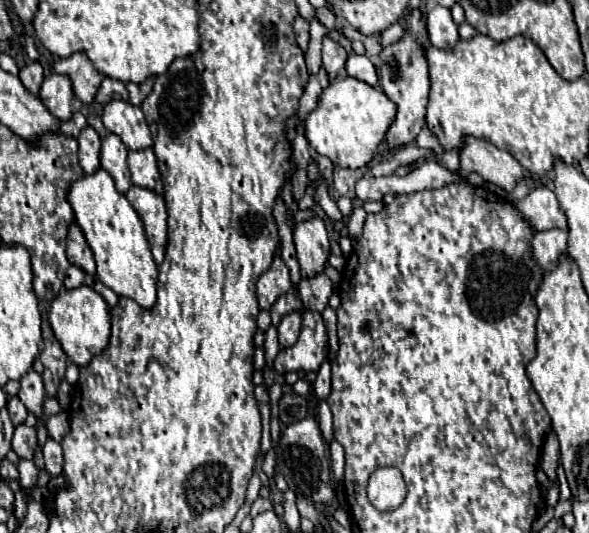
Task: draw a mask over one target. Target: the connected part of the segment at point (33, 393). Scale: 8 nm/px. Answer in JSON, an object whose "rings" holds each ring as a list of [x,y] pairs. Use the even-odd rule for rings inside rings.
{"rings":[[[33,369],[27,371],[21,381],[21,391],[19,391],[19,399],[25,403],[25,407],[35,413],[37,417],[41,415],[43,409],[43,401],[45,401],[45,385],[43,385],[43,377],[39,373],[35,373]]]}

